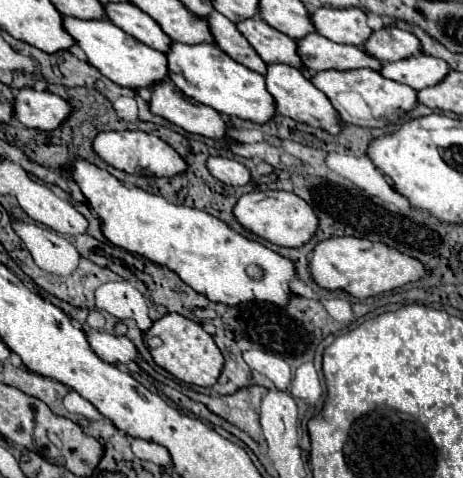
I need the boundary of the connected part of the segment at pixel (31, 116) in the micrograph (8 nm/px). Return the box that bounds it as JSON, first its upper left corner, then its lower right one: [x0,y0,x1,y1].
[16,89,68,131]

